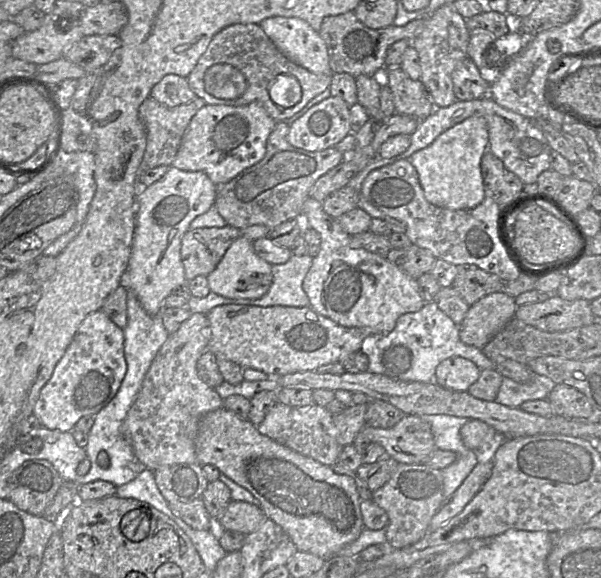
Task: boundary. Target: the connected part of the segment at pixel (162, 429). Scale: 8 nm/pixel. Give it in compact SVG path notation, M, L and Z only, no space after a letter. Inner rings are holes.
M193 313L176 332L169 334L143 379L140 392L122 424L122 434L132 446L136 458L146 469L155 471L161 467L197 463L195 439L199 421L208 412L223 407L223 400L216 391L201 381L197 375L197 361L207 350L210 338L210 323L206 314Z

